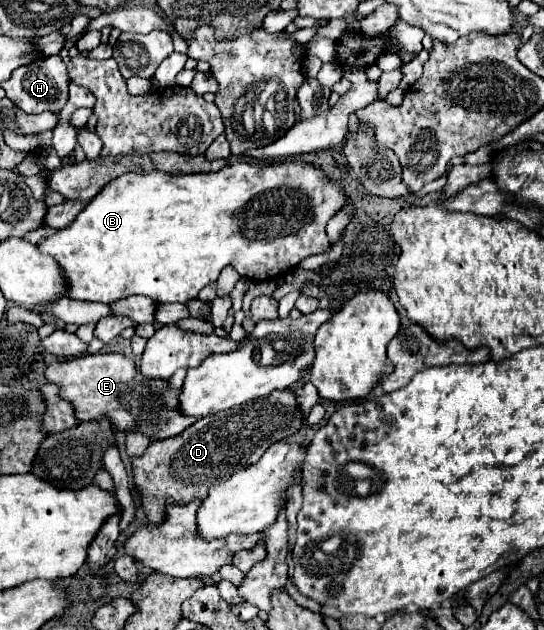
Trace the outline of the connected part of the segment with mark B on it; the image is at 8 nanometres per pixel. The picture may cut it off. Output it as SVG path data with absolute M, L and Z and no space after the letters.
M279 159L273 165L265 165L265 163L255 165L255 163L247 163L247 161L235 161L217 173L197 173L197 175L169 175L169 173L161 173L161 171L151 171L151 173L141 173L141 175L125 173L125 175L119 175L117 179L109 181L67 227L41 239L37 243L37 249L43 255L51 255L57 261L57 265L61 267L63 277L65 277L65 285L67 285L65 293L71 295L71 299L111 303L115 299L123 299L123 297L131 297L131 295L145 295L159 303L185 303L187 299L197 297L197 293L207 283L217 281L217 277L225 265L235 267L237 273L249 281L267 281L267 279L285 275L289 269L297 267L305 257L327 251L329 241L325 235L325 225L345 205L345 199L347 199L347 195L341 191L339 183L333 183L317 167L297 161L297 159Z

